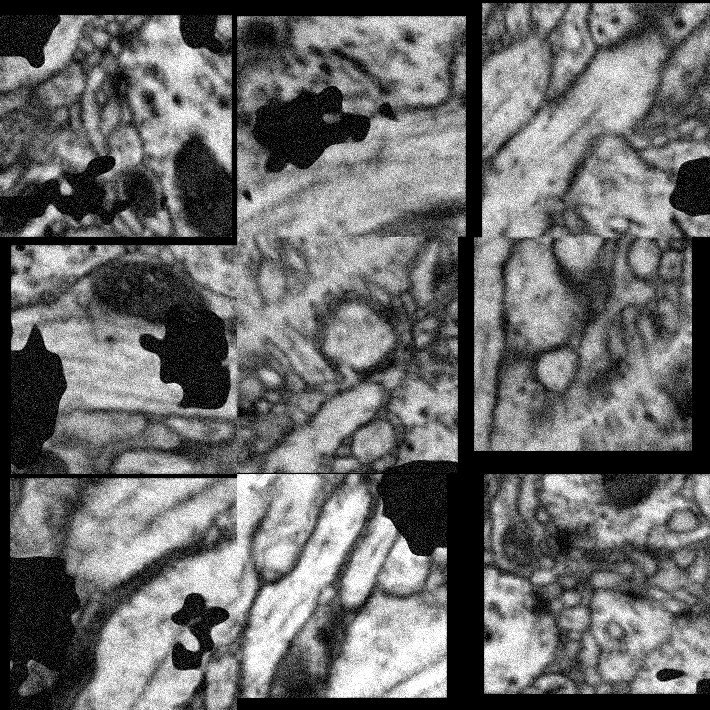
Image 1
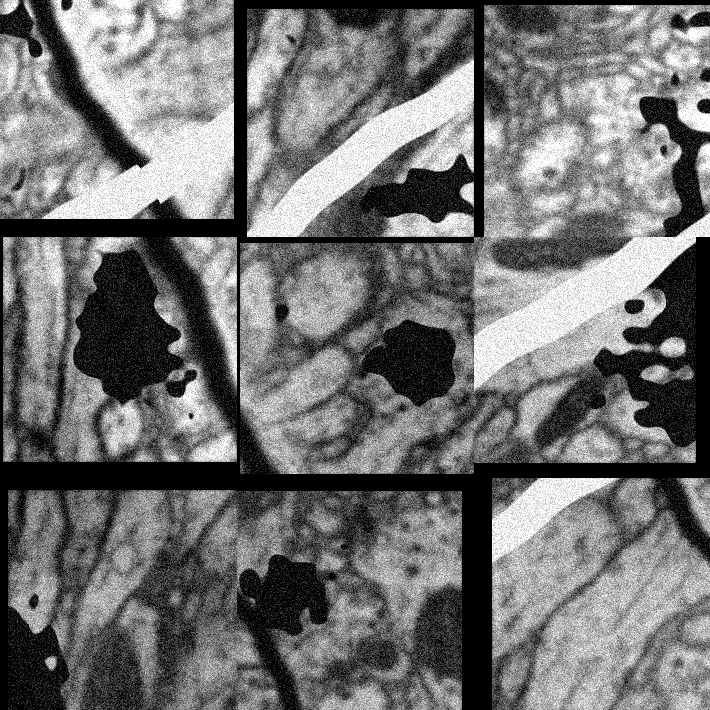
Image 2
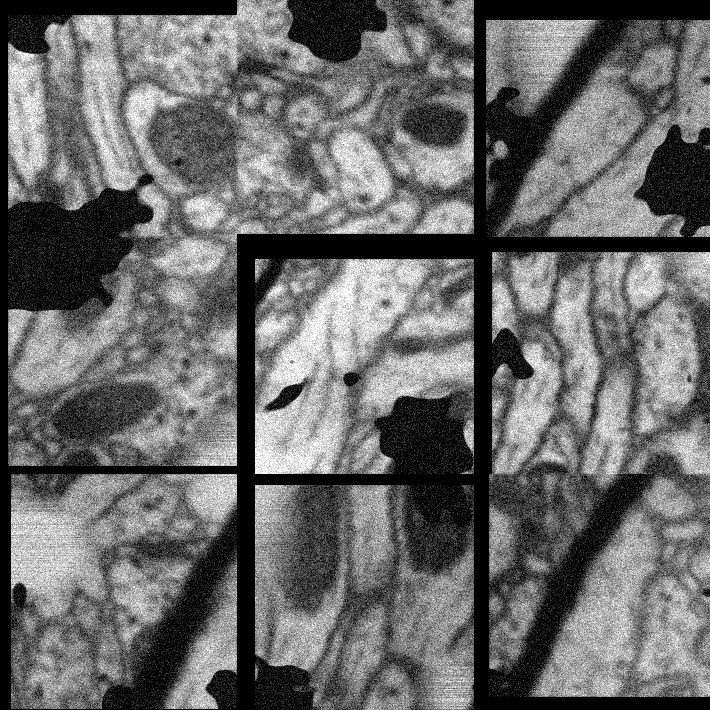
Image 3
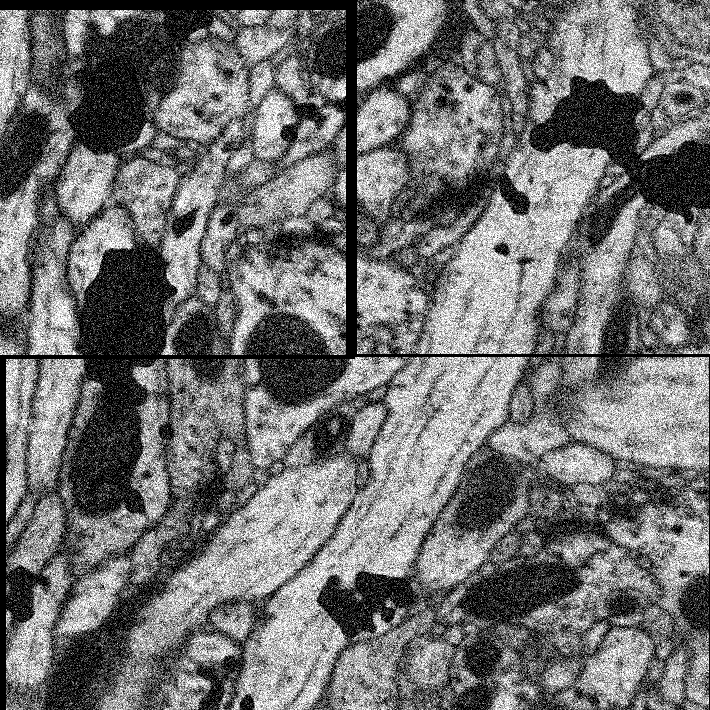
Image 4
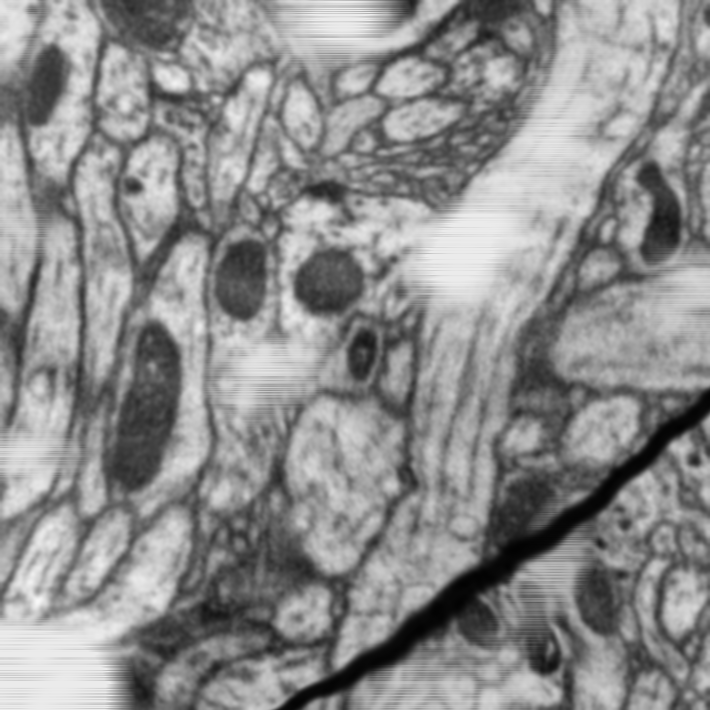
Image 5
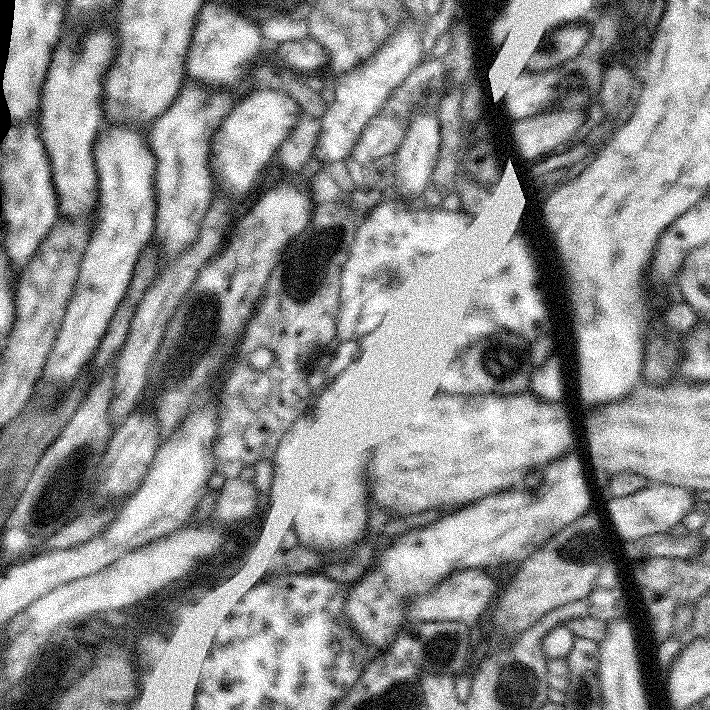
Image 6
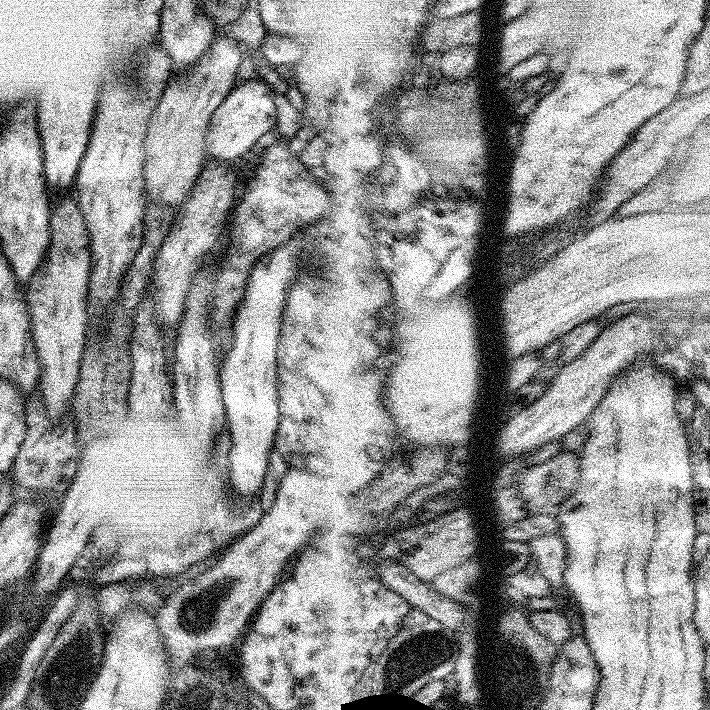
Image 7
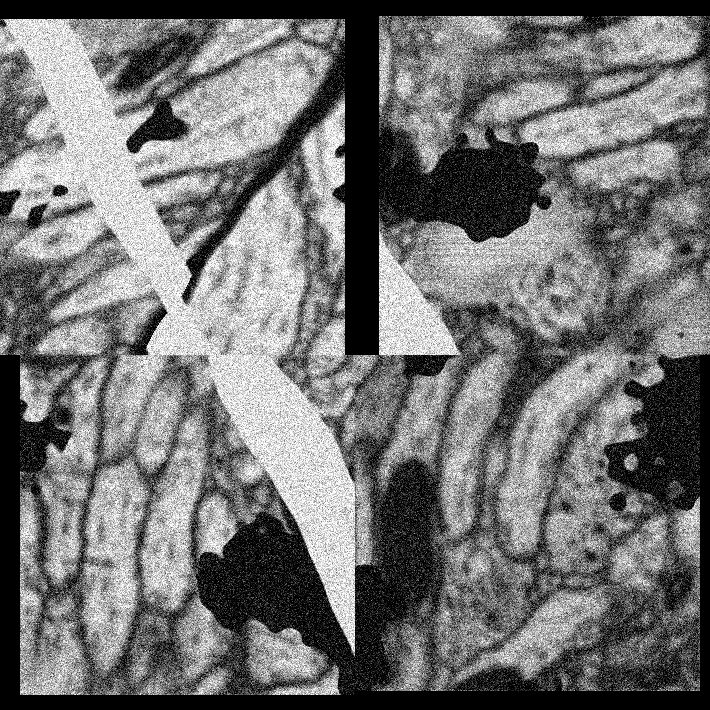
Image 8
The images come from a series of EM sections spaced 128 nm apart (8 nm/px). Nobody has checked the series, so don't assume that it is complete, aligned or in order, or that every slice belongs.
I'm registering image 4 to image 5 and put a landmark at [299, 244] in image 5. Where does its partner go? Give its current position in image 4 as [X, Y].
[256, 314]

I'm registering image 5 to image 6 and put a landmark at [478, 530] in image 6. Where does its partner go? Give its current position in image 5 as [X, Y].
[412, 549]

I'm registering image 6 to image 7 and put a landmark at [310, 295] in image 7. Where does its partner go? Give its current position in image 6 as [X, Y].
[287, 310]

